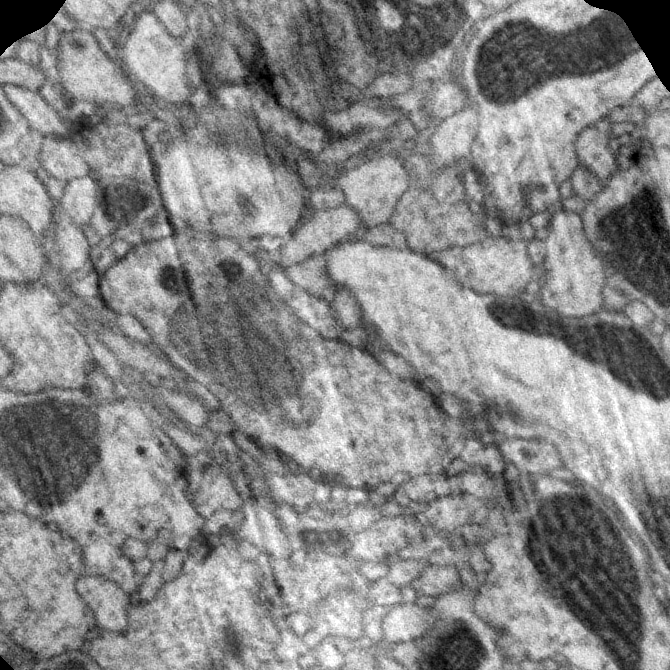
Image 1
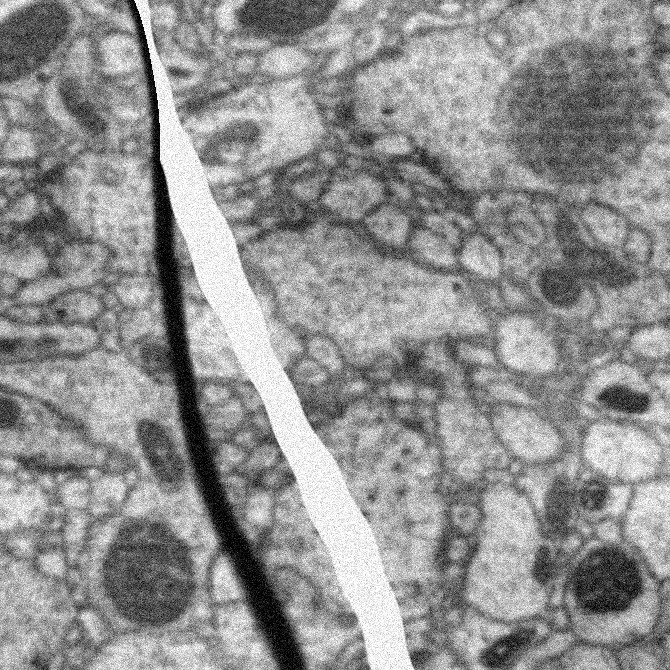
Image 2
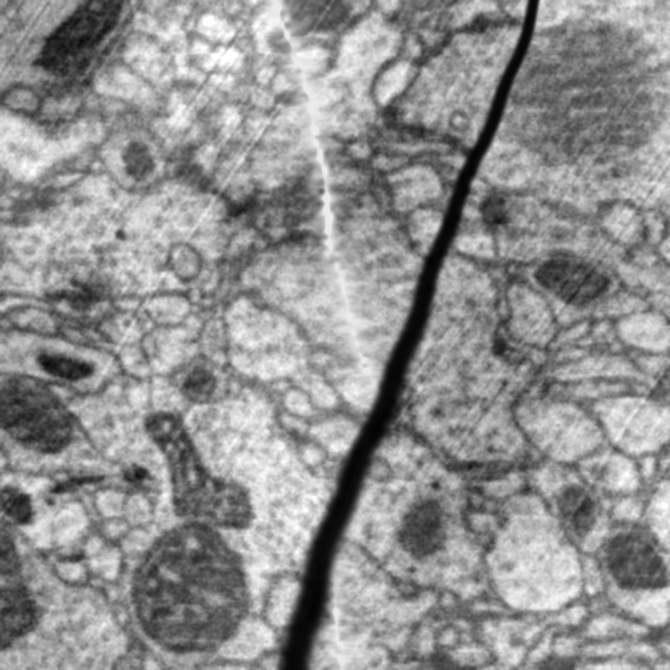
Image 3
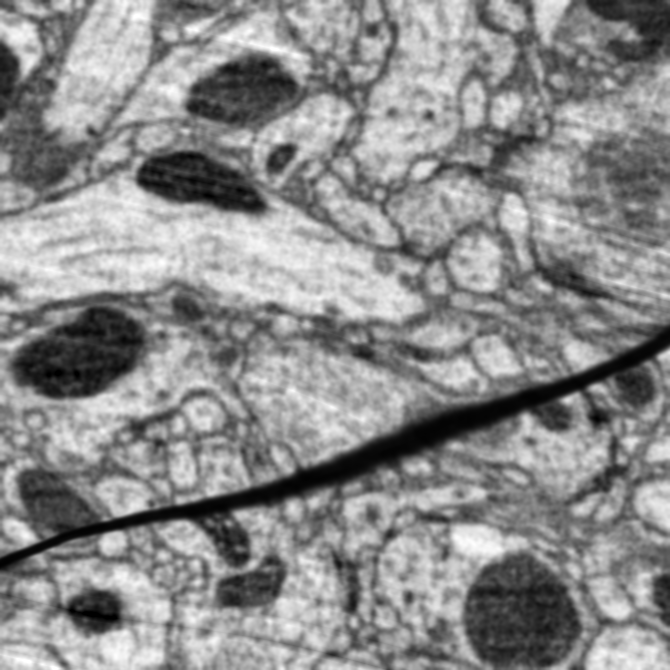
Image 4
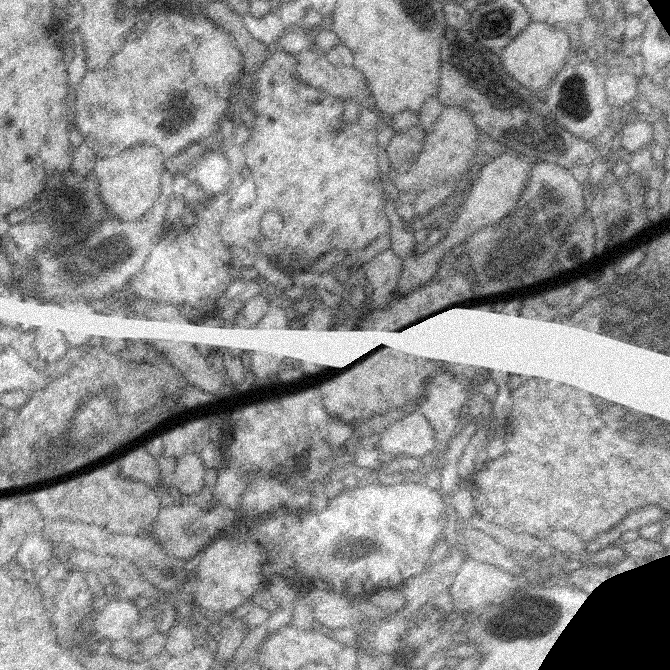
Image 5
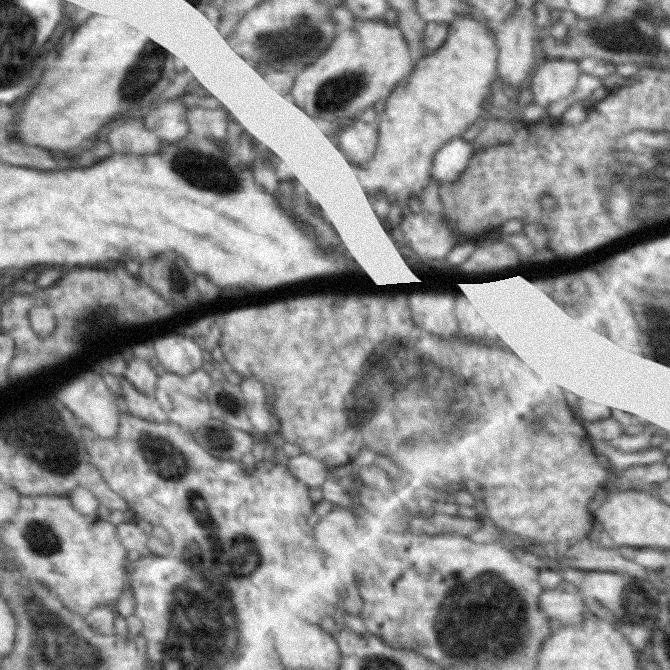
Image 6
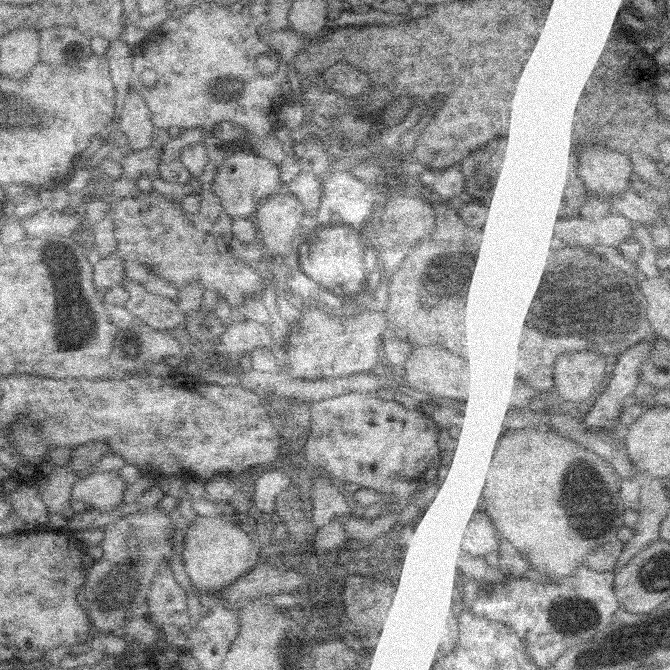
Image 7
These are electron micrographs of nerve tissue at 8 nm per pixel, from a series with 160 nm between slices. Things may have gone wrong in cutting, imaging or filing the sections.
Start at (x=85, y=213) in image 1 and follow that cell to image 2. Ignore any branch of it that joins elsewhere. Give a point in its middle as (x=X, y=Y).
(x=655, y=343)

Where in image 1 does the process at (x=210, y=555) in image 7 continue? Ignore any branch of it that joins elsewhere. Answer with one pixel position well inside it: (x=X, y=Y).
(x=111, y=604)

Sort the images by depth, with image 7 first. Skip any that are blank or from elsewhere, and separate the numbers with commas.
7, 5, 2, 3, 6, 4, 1

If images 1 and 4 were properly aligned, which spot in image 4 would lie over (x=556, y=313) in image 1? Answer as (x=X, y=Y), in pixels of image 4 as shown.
(x=272, y=198)

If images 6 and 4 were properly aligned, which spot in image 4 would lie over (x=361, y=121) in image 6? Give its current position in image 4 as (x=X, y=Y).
(x=321, y=156)

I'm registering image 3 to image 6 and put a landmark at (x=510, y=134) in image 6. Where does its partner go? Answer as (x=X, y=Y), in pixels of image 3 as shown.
(x=463, y=54)

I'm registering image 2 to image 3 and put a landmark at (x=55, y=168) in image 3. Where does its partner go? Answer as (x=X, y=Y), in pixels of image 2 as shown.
(x=20, y=163)

